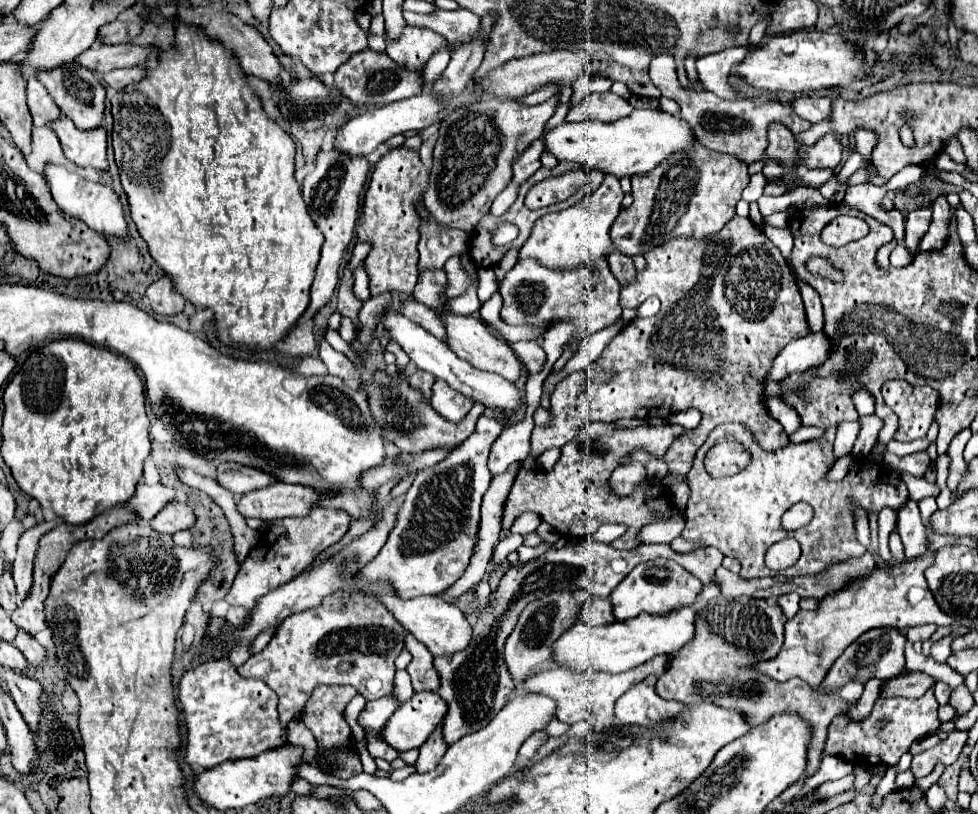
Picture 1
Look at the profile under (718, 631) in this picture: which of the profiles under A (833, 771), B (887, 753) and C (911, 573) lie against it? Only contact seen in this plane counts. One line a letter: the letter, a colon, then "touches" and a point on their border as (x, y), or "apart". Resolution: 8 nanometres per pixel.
A: touches (817, 768)
B: touches (826, 731)
C: touches (777, 655)

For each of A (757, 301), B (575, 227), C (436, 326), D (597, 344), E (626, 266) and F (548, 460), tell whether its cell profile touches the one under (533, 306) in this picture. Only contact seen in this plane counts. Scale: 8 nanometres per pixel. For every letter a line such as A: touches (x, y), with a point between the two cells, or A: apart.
A: touches (620, 297)
B: touches (560, 270)
C: apart
D: touches (595, 332)
E: touches (612, 273)
F: apart

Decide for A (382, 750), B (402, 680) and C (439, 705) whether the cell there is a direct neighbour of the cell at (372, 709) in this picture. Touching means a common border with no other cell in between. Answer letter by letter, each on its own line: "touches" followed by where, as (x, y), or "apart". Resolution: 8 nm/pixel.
A: touches (373, 729)
B: touches (396, 697)
C: touches (390, 717)

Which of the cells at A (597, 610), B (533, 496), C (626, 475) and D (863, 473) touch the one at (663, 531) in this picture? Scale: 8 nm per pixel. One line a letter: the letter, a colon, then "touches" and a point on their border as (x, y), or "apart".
A: apart
B: touches (651, 522)
C: apart
D: touches (685, 522)

